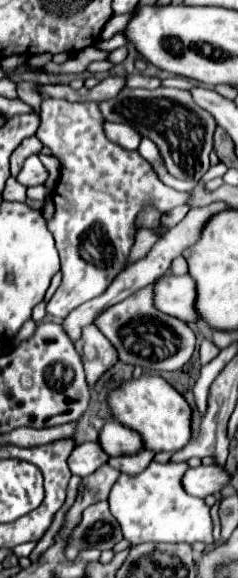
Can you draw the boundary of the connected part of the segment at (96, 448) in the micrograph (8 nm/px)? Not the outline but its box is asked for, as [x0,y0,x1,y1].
[68,442,110,476]

